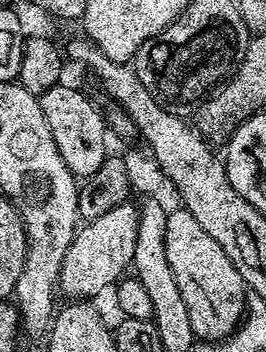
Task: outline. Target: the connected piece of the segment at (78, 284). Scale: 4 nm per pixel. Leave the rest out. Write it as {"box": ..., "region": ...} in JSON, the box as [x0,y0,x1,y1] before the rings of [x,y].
{"box":[57,201,138,301],"region":[[[130,201],[116,205],[116,209],[108,209],[101,217],[83,222],[74,232],[72,245],[68,245],[64,253],[57,290],[61,294],[63,291],[70,301],[90,301],[101,291],[109,292],[133,264],[137,224],[138,209]]]}

